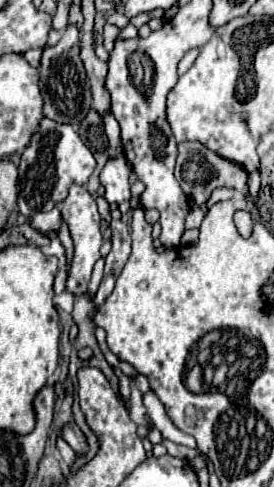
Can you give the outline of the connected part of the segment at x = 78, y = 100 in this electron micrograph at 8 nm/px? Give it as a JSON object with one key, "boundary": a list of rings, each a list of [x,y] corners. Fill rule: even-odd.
{"boundary":[[[68,25],[62,39],[54,47],[44,47],[42,59],[40,59],[40,93],[44,95],[44,115],[48,119],[54,119],[56,123],[80,123],[86,113],[90,111],[90,87],[86,81],[84,65],[78,57],[80,53],[80,29],[74,25]]]}

